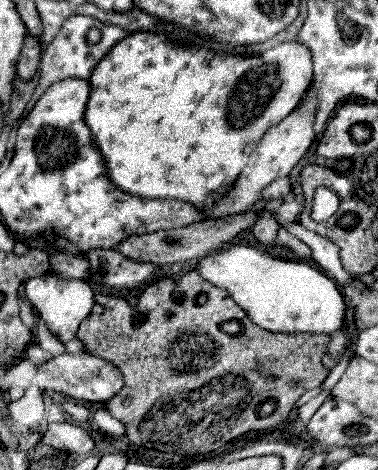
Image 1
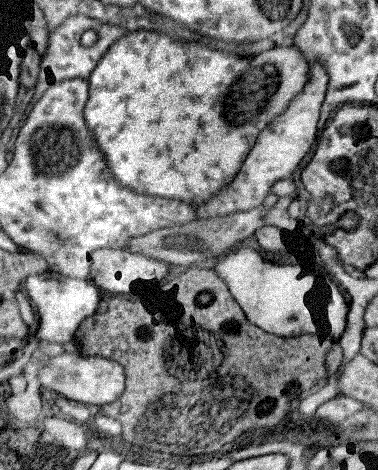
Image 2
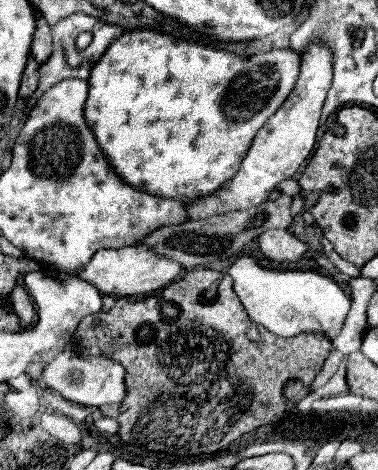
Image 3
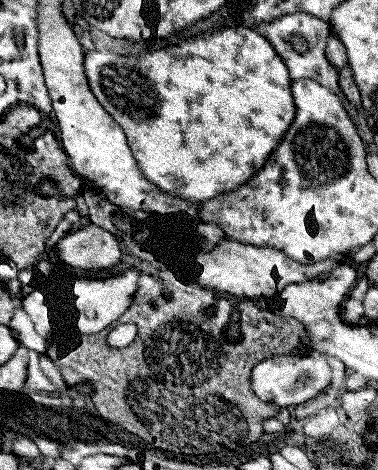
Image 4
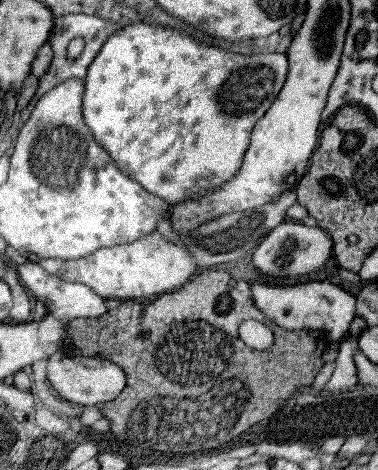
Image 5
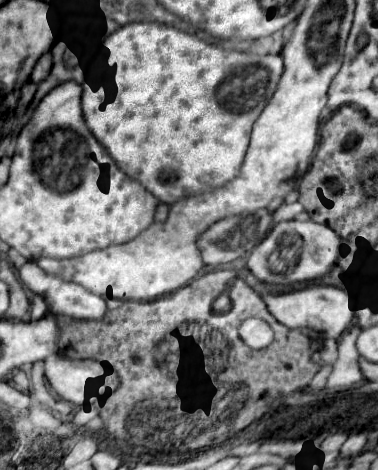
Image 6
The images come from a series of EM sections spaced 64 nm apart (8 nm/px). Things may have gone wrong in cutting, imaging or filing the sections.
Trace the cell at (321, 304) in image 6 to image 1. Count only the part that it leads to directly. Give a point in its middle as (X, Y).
(281, 297)

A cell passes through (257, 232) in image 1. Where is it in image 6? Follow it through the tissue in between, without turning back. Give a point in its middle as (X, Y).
(295, 253)

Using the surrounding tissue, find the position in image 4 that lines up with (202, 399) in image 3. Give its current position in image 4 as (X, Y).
(175, 399)

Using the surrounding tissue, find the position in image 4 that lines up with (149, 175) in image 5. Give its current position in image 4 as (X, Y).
(228, 175)

